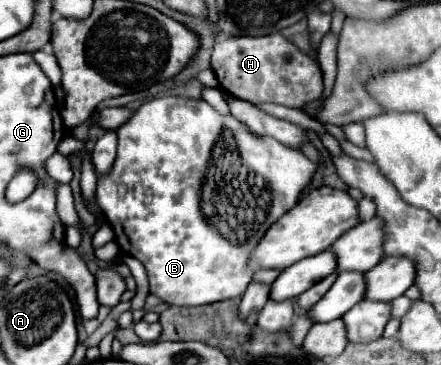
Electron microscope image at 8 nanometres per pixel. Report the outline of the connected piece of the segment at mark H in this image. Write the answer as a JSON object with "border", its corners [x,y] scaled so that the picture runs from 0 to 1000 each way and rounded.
{"border":[[[635,90],[599,101],[517,101],[485,123],[481,189],[499,238],[562,282],[630,282],[685,299],[730,266],[730,195],[698,151],[671,134]]]}

